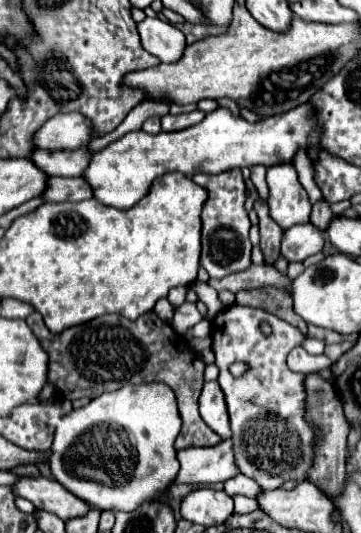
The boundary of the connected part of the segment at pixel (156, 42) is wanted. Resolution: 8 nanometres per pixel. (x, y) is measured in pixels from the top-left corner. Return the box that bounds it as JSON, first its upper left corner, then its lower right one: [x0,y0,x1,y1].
[138,17,186,63]

